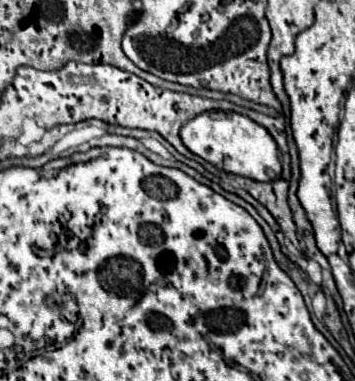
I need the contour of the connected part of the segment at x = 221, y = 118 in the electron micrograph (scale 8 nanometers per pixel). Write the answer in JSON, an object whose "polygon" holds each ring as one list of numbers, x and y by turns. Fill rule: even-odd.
{"polygon":[[233,111,199,113,197,117,193,117,181,127,181,139,189,151,193,151,207,163,227,173,249,177,261,183,277,181,277,177,281,177,281,159,275,139,269,135,265,127,261,127,259,123,255,123,253,119,241,113,233,113]]}

